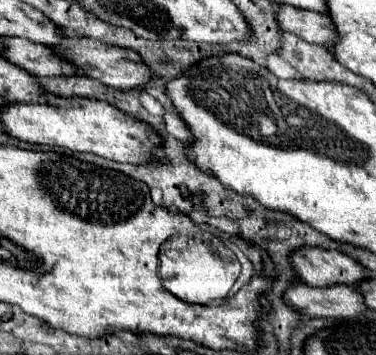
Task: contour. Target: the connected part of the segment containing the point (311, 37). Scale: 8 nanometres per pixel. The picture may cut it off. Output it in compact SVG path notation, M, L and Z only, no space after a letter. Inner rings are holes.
M288 4L278 6L278 24L282 30L320 46L334 46L338 40L336 26L330 16L318 14L314 10L302 10Z

